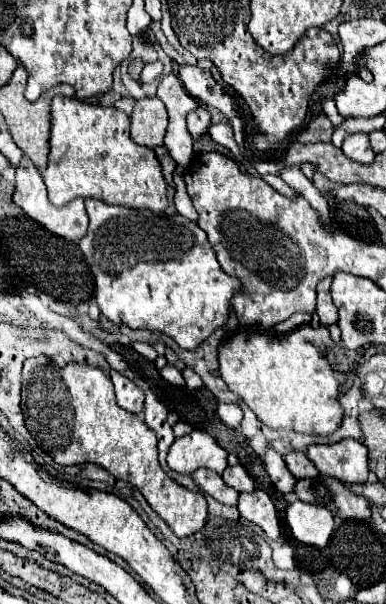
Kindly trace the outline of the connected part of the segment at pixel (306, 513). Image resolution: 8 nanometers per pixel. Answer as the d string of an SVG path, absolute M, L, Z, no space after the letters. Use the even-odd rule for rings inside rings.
M294 501L286 507L286 525L296 541L322 549L334 531L334 517L326 507Z

